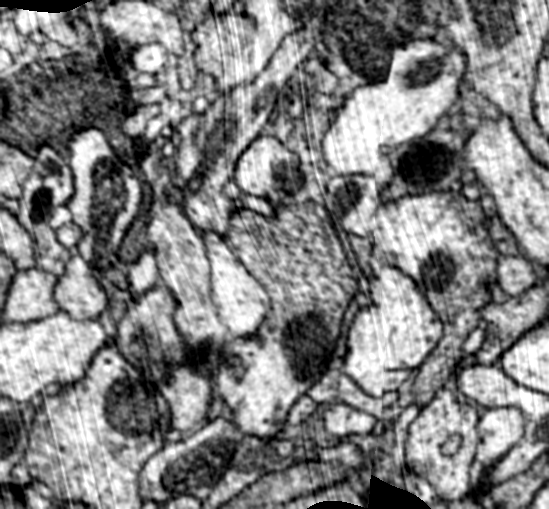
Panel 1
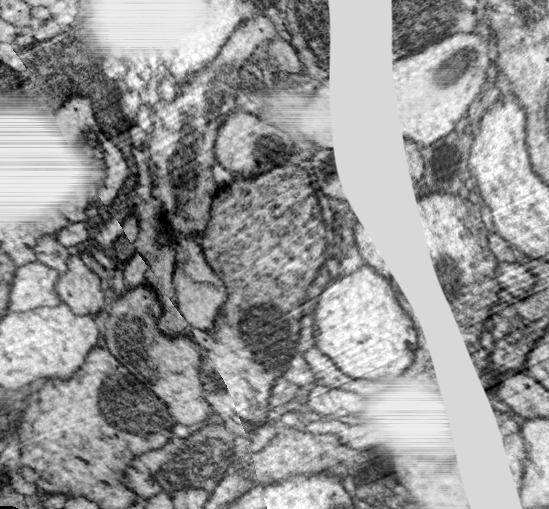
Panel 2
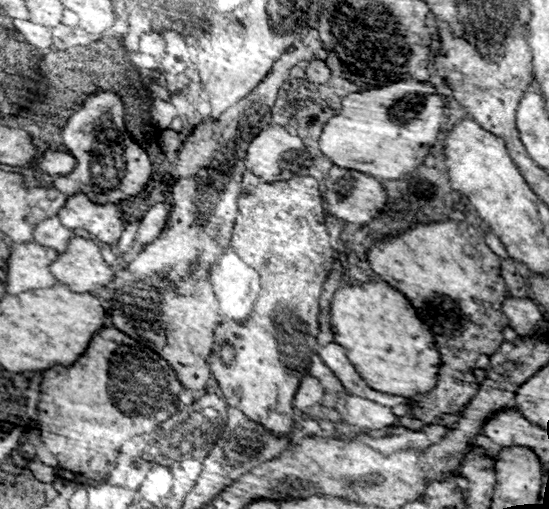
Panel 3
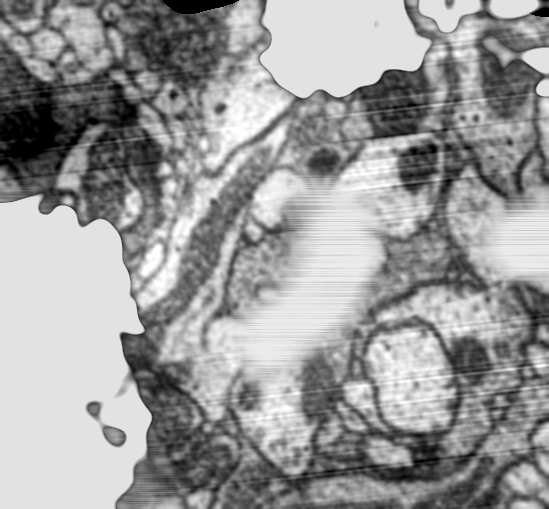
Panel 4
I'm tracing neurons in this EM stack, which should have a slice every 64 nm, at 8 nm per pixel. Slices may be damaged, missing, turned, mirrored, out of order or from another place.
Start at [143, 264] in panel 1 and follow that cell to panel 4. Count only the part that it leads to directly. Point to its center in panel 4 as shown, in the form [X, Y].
[155, 257]

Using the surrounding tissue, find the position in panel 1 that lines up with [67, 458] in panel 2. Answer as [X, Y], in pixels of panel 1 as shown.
[79, 470]

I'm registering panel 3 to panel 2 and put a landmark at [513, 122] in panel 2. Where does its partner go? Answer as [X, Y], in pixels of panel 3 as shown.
[492, 149]

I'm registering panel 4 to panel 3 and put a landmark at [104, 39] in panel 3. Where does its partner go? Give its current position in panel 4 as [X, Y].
[102, 76]

